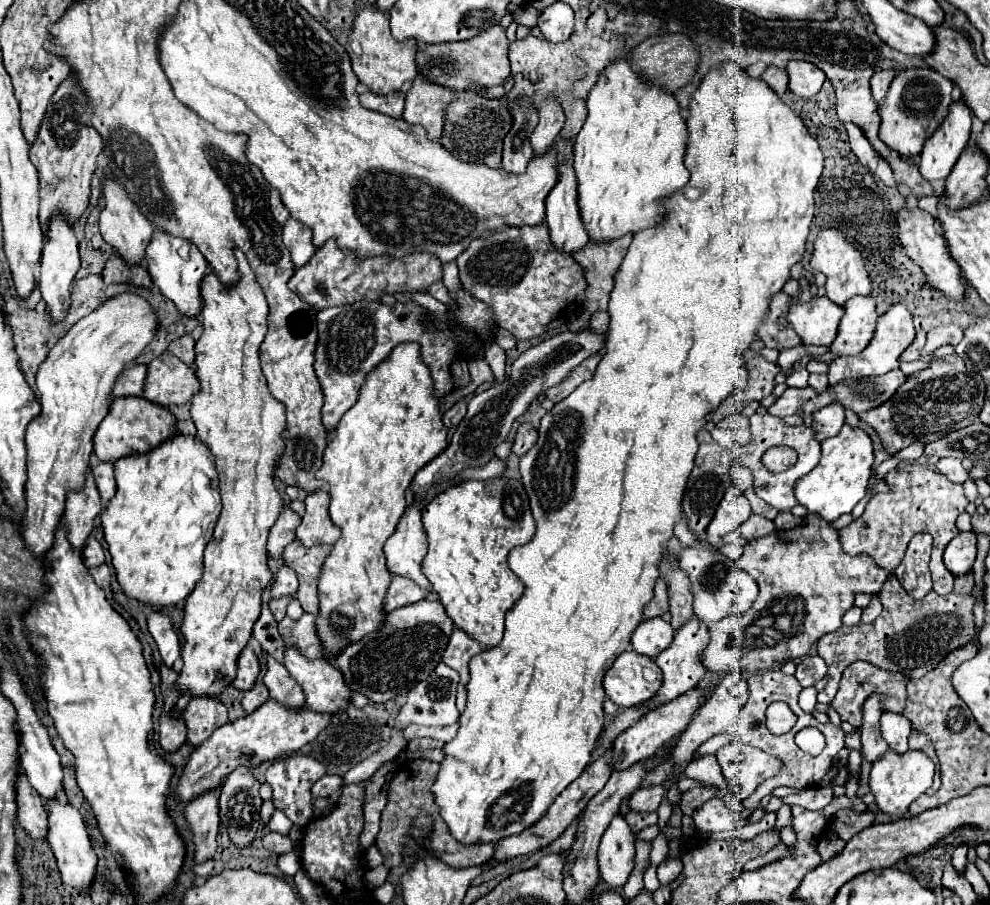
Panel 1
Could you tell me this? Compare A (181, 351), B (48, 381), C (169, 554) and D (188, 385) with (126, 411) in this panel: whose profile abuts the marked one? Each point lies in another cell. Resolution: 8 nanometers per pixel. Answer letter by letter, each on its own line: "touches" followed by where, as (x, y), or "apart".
A: apart
B: touches (106, 415)
C: touches (129, 455)
D: touches (153, 402)

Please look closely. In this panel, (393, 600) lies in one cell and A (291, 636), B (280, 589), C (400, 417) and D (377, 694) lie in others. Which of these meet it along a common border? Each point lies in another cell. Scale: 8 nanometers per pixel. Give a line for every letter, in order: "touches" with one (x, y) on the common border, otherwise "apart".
A: apart
B: apart
C: touches (384, 596)
D: touches (407, 605)

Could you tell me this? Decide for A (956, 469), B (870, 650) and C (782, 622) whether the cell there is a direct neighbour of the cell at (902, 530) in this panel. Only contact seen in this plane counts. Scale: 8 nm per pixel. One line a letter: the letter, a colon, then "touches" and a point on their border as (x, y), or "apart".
A: touches (949, 479)
B: touches (942, 593)
C: touches (861, 554)

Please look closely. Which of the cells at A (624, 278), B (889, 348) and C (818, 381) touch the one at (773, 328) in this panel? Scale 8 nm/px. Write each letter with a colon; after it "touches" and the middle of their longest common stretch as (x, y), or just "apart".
A: touches (766, 313)
B: apart
C: apart

